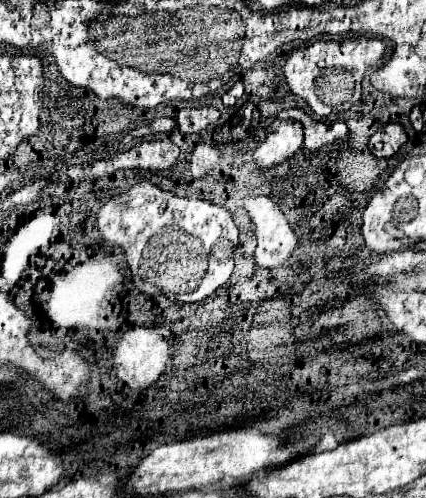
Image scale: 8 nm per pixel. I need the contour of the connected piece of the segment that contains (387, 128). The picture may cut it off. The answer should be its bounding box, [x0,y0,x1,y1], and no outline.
[369,124,407,158]

